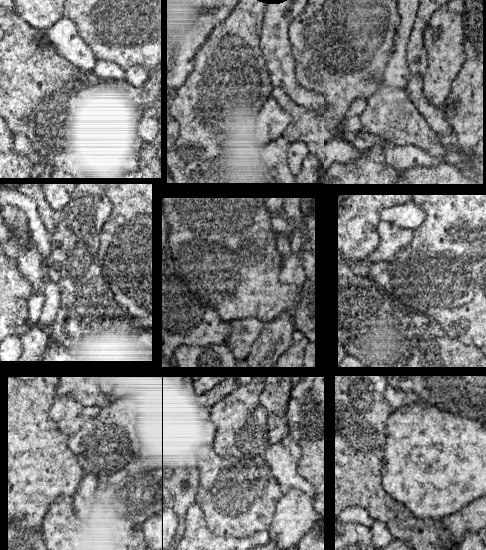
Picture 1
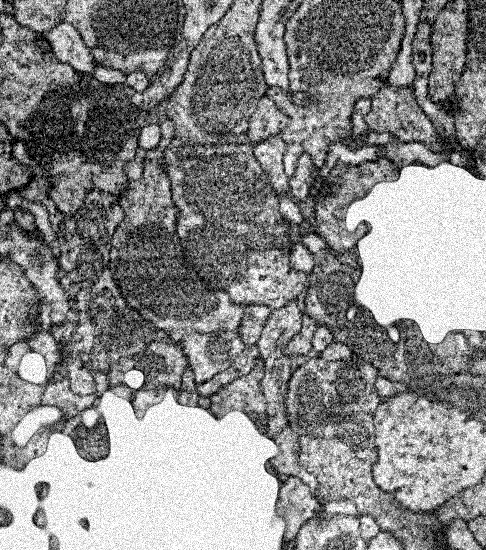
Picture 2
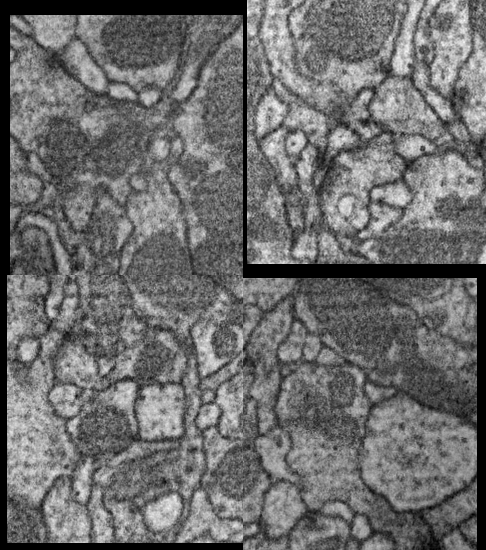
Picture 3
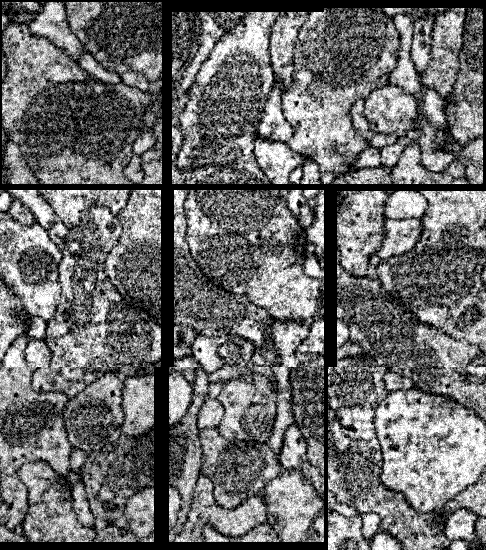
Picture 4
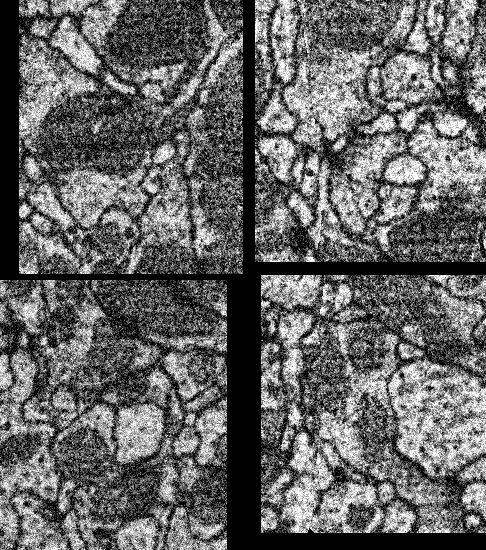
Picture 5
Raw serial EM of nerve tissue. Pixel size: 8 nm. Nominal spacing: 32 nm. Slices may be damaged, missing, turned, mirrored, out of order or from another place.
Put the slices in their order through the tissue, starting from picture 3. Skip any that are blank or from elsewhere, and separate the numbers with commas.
3, 1, 2, 5, 4

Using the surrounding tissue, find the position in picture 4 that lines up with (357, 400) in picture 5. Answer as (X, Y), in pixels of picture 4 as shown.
(342, 432)

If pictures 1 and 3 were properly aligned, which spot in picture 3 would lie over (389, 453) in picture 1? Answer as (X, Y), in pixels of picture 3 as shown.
(368, 447)

